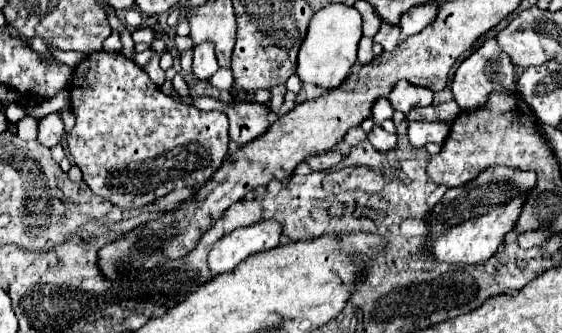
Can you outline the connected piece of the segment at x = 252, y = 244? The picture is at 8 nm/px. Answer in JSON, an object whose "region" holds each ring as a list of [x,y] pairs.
{"region":[[[263,220],[225,234],[209,252],[209,270],[213,274],[229,272],[251,254],[279,246],[281,232],[283,230],[279,222]]]}

